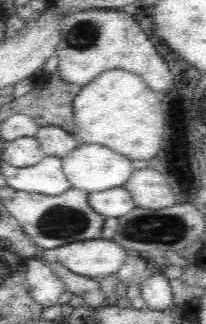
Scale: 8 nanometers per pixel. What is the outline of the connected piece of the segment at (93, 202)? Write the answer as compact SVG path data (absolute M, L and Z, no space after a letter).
M124 186L89 193L88 203L96 213L103 215L105 218L122 217L136 207L132 194Z

